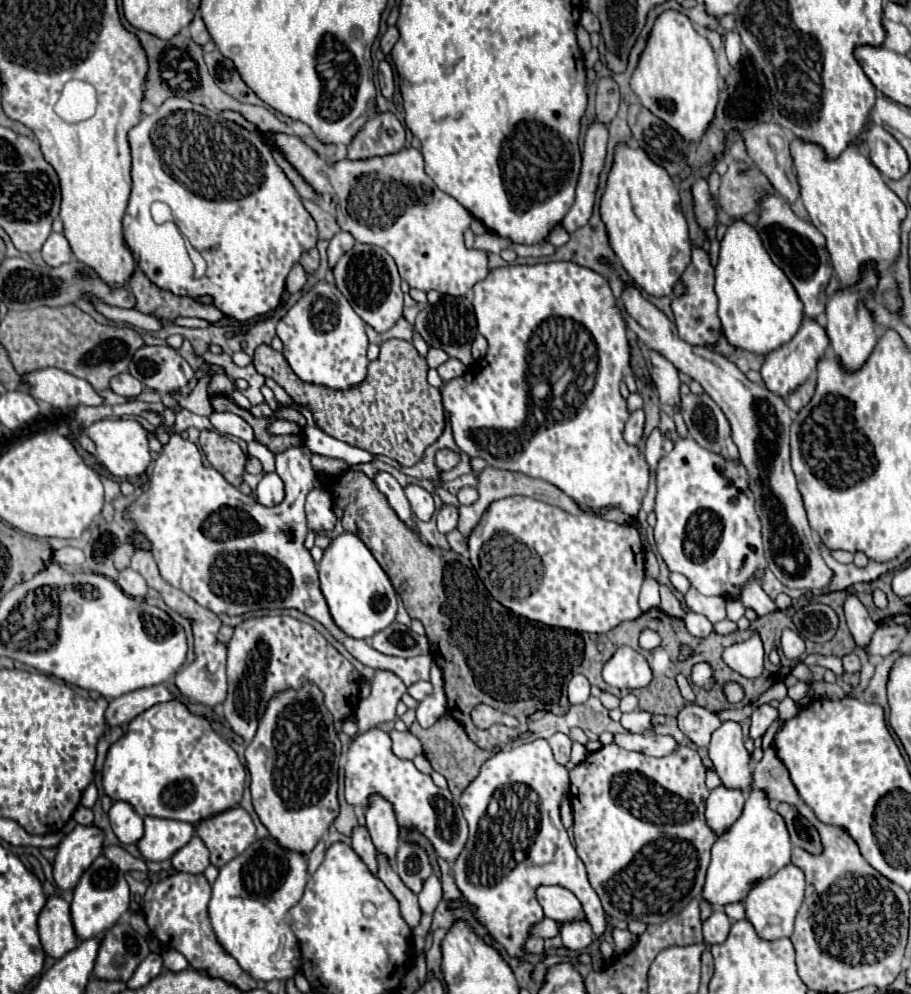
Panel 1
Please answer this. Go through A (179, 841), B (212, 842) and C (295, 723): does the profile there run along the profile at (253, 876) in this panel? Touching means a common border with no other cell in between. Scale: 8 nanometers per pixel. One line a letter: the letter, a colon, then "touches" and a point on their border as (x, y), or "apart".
A: apart
B: touches (237, 854)
C: touches (287, 847)

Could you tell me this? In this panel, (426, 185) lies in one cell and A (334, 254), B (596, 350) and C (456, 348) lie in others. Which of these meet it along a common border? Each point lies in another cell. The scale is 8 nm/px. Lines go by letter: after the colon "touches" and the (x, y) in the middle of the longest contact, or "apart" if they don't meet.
A: touches (349, 234)
B: touches (478, 282)
C: touches (454, 295)

